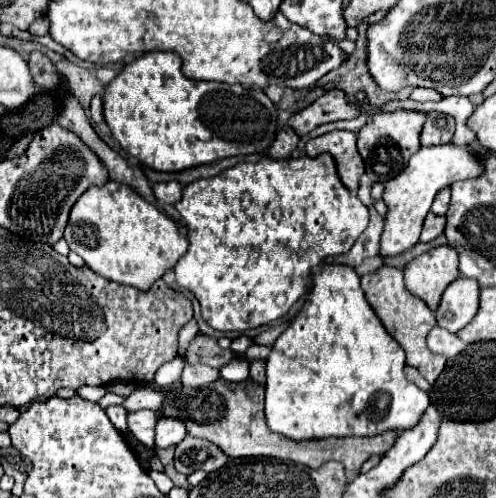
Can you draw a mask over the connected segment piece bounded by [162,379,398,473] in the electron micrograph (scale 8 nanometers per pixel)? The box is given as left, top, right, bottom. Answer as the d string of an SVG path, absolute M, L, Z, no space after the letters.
M218 379L208 387L200 389L172 385L166 391L166 395L168 399L164 401L162 415L182 417L188 435L212 441L228 457L276 457L282 461L294 461L308 467L320 467L324 461L340 461L346 473L356 473L370 455L384 455L398 437L398 433L390 431L376 437L344 437L344 439L330 437L330 439L292 441L280 433L270 433L264 419L264 387L252 383L250 379L242 383L228 383Z

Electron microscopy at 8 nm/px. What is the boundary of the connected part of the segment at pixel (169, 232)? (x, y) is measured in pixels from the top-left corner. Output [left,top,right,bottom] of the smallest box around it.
[64,181,188,289]

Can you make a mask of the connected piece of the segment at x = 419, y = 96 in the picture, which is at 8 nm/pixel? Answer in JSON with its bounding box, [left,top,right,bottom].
[410,87,442,103]

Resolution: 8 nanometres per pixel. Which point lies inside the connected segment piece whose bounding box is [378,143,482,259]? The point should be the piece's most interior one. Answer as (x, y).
(408, 196)

